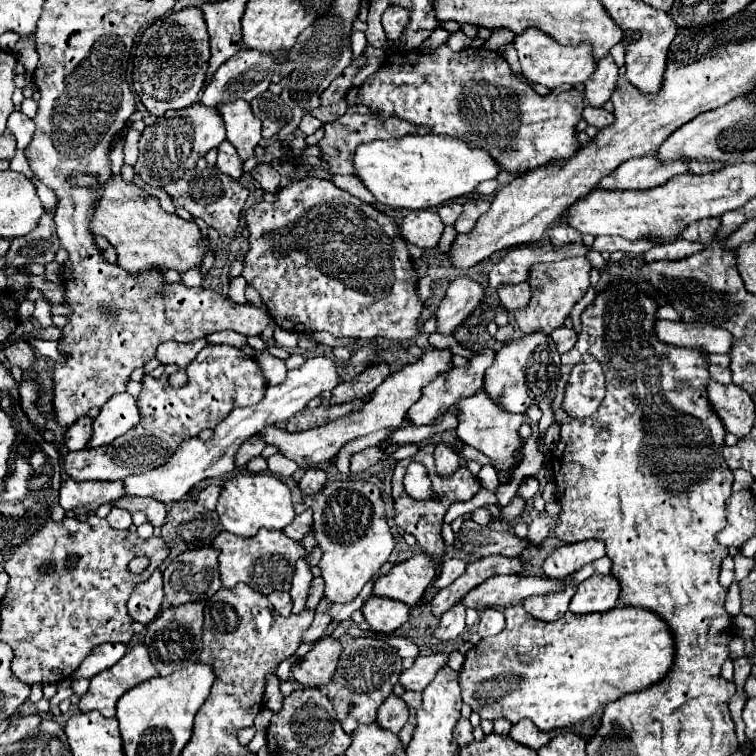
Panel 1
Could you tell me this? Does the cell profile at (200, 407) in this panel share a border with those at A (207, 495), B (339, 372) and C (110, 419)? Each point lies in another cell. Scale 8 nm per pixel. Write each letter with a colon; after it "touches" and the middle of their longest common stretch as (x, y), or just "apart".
A: apart
B: touches (165, 462)
C: touches (125, 432)

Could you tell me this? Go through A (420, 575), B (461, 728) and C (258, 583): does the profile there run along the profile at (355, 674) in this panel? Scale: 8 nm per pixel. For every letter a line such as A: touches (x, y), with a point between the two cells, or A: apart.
A: apart
B: apart
C: apart

